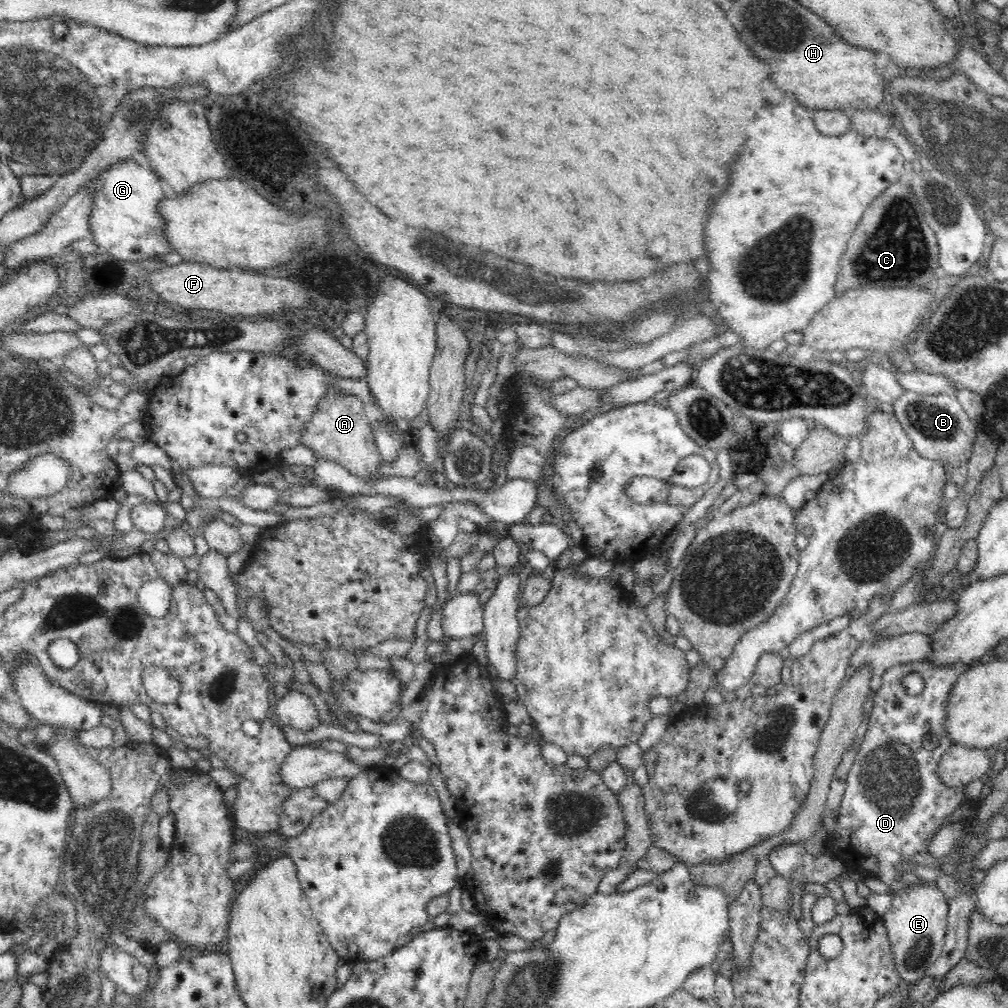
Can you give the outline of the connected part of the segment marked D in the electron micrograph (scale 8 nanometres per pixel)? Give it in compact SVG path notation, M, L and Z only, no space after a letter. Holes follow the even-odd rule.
M924 660L895 664L886 670L873 698L864 738L856 744L858 752L845 781L838 816L827 809L821 816L824 820L821 823L827 836L830 836L827 838L828 851L845 862L847 871L882 880L891 890L890 897L906 890L906 884L900 881L900 875L916 868L916 864L908 862L908 857L928 850L934 834L946 825L948 816L952 816L954 810L964 803L962 796L966 785L950 787L942 783L937 769L943 754L953 745L946 731L946 700L950 698L956 680L966 669L962 663L934 665ZM909 672L917 672L925 683L923 691L914 696L908 695L902 687L902 679Z

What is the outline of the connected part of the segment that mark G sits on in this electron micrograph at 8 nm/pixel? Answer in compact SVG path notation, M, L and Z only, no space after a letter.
M124 160L96 176L85 186L94 193L90 214L90 232L93 242L103 255L122 262L155 260L172 254L174 247L164 235L164 219L158 204L164 200L160 177L152 168L144 168L135 161Z

